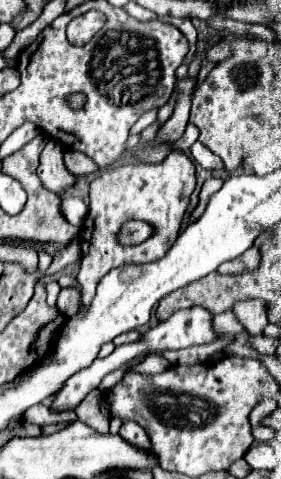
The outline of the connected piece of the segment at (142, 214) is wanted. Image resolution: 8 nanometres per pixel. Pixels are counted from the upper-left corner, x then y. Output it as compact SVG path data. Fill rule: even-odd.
M170 152L160 164L128 164L108 170L90 184L90 212L80 228L82 264L76 276L82 286L82 302L92 302L98 280L118 264L156 262L168 254L180 234L180 222L194 186L194 164L182 152ZM130 220L148 222L154 228L150 238L136 246L122 244L118 234Z

